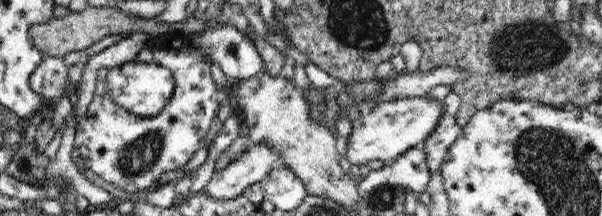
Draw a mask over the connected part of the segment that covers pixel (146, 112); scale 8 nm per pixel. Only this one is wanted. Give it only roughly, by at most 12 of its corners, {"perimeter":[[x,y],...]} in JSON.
{"perimeter":[[129,61],[107,69],[112,101],[154,118],[175,88],[172,71]]}

